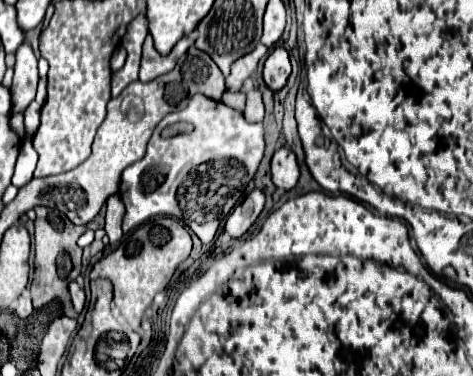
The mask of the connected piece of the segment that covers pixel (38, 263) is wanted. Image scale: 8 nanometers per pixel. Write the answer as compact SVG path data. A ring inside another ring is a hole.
M36 207L36 233L34 233L34 251L36 251L36 259L34 259L34 281L32 281L32 301L34 301L34 307L44 307L48 305L50 301L60 301L62 303L62 309L64 309L64 315L74 315L74 309L72 309L72 301L70 301L70 291L68 291L68 283L72 279L76 279L80 275L80 267L82 267L82 249L76 245L78 237L88 231L90 227L92 229L98 229L98 227L104 227L104 215L100 213L92 223L88 225L74 225L72 221L66 221L64 223L64 231L56 231L52 227L52 223L48 221L48 209L46 207ZM60 251L66 251L70 257L72 257L72 263L74 263L74 269L70 273L68 279L62 279L58 275L58 267L56 267L56 257Z

